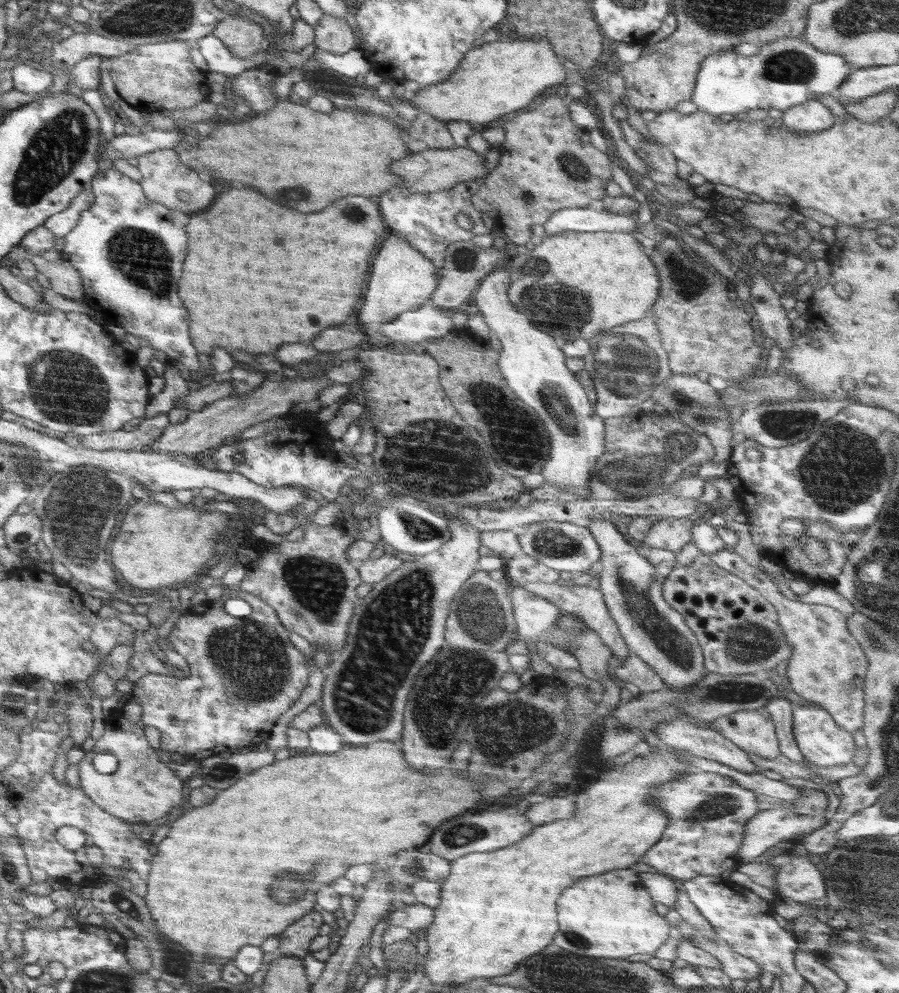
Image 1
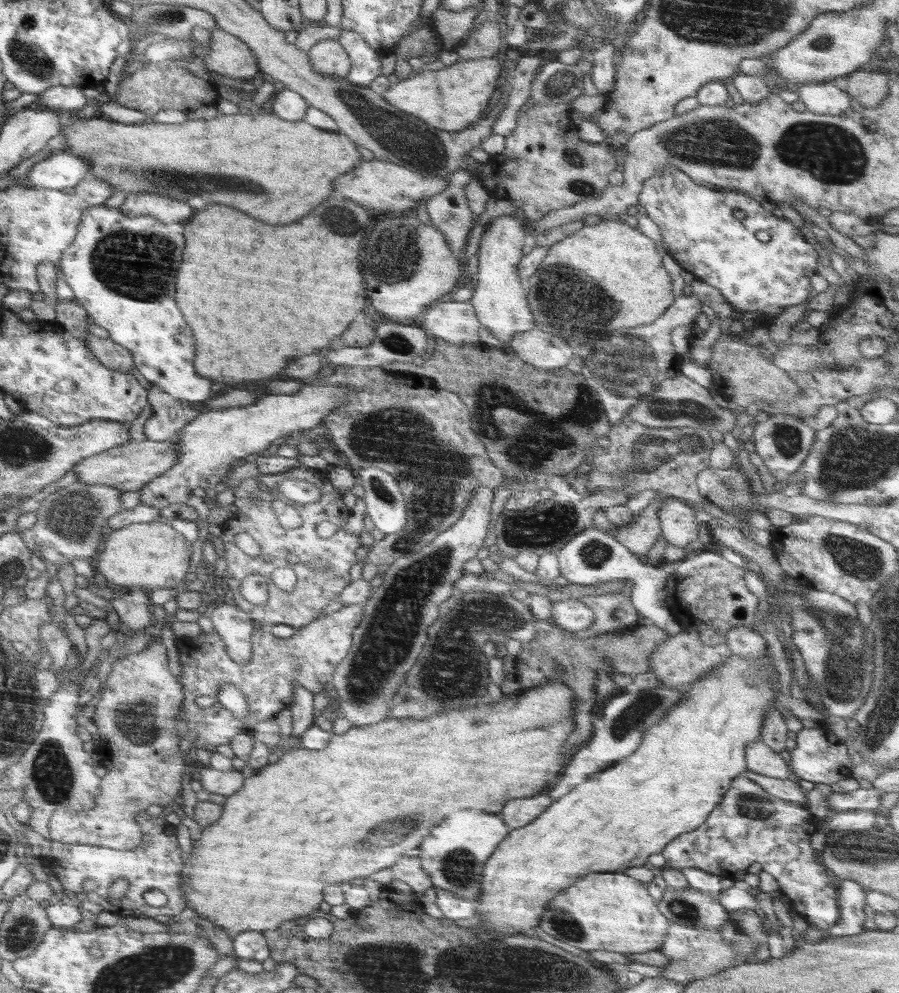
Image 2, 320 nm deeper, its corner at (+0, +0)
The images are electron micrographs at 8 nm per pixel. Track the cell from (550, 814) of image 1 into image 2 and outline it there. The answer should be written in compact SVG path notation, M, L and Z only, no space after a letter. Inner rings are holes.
M534 794L531 797L509 800L498 815L511 829L516 829L530 824L550 804L552 798Z

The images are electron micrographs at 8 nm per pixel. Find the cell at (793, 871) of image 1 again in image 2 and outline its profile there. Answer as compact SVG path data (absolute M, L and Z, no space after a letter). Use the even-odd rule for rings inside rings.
M738 775L730 783L722 802L711 811L708 818L688 833L673 838L662 850L666 859L664 868L680 869L694 867L707 873L730 879L741 876L754 862L762 865L762 870L778 881L779 893L788 896L787 907L792 908L808 924L827 931L839 920L837 884L833 882L822 865L815 861L816 851L810 845L810 836L818 831L818 818L801 805L788 802L767 793L757 782L744 775Z

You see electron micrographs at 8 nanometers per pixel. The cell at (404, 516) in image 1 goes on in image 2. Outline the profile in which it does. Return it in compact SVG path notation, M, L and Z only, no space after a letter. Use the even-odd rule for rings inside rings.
M378 468L357 469L356 472L360 485L366 491L364 498L362 498L366 503L366 514L376 525L375 529L385 535L404 531L406 522L408 522L407 507L401 490L391 474Z

